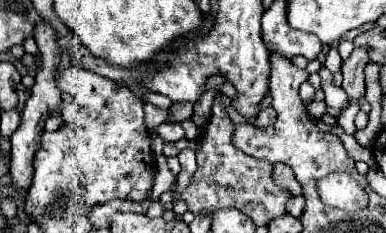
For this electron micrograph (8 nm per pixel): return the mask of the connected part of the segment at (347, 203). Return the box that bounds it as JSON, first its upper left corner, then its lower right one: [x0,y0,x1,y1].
[320,174,368,212]

